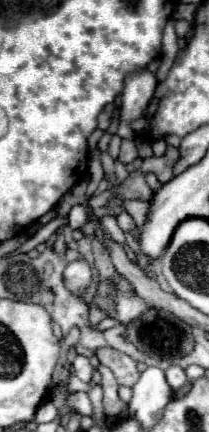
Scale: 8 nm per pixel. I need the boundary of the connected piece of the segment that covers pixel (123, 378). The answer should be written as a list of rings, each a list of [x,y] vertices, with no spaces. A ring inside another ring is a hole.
[[[98,348],[96,358],[102,360],[116,374],[118,386],[130,386],[132,388],[136,384],[140,374],[136,370],[136,362],[130,356],[122,354],[114,348]]]

